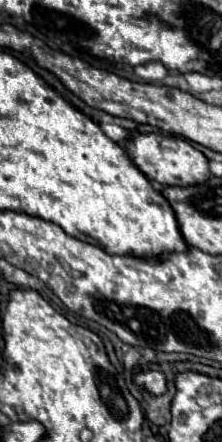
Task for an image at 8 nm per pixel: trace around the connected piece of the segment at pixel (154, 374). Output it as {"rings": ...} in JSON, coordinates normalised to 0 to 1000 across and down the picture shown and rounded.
{"rings":[[[631,839],[604,848],[604,862],[676,894],[730,894],[748,885],[748,853],[721,839]]]}

